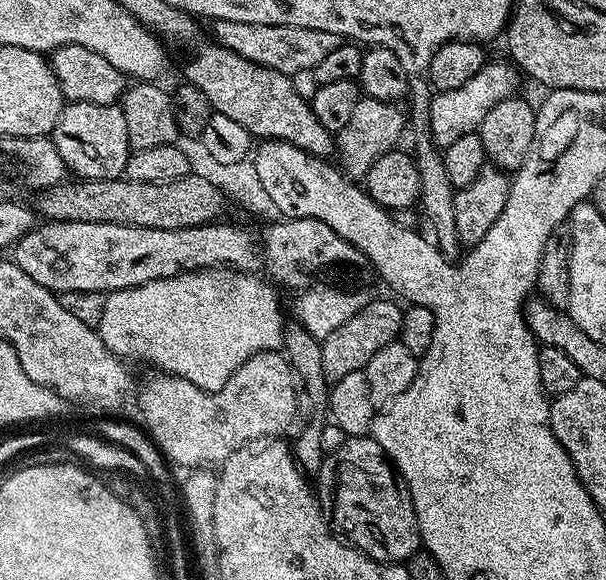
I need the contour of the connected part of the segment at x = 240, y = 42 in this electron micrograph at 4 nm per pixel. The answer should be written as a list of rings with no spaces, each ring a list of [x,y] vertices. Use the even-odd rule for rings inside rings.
[[[218,20],[212,28],[217,35],[214,36],[216,43],[224,48],[229,48],[235,54],[259,66],[267,66],[271,70],[279,70],[286,74],[319,66],[319,61],[343,42],[342,37],[327,34],[327,30],[307,30],[303,26],[261,26],[251,22]]]

